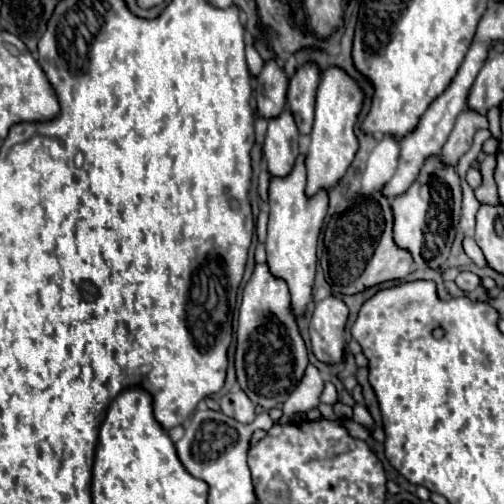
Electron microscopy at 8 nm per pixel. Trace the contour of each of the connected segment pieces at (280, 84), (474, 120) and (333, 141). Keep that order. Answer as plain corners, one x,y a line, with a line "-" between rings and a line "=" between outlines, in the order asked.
275,59
265,61
263,71
257,75
257,87
255,87
255,111
263,115
265,119
277,117
285,107
287,97
287,75
283,67
=
465,109
459,117
457,123
447,139
447,143
443,145
441,151
441,159
449,165
457,165
457,161
461,159
463,153
469,151
471,143
473,143
473,135
477,129
487,127
487,117
481,113
475,113
471,109
=
329,65
321,73
321,83
317,89
317,103
315,103
315,123
311,129
311,141
307,149
307,195
317,193
319,189
331,189
351,165
359,141
355,137
355,123
357,115
363,107
365,93
357,79
349,77
341,67

